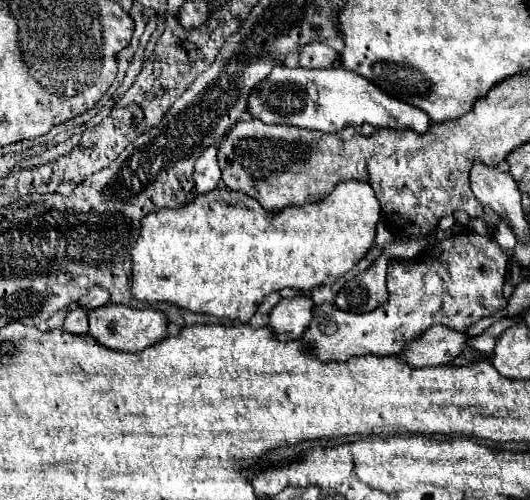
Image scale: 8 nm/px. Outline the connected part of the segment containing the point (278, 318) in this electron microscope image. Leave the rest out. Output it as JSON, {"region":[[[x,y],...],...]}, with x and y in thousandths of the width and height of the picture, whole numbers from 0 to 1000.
{"region":[[[587,590],[530,598],[526,610],[519,610],[508,630],[508,654],[523,662],[519,670],[530,682],[568,678],[575,658],[583,658],[583,646],[591,638],[591,618],[594,618],[594,606]]]}

